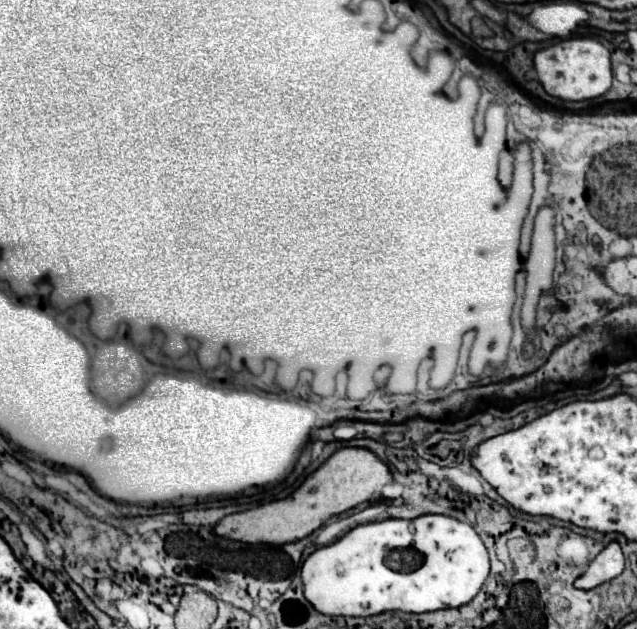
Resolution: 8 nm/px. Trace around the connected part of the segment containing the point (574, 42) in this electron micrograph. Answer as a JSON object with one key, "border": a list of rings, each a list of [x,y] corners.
{"border":[[[574,36],[564,39],[534,56],[538,78],[550,96],[562,100],[590,100],[602,96],[612,86],[610,50],[594,37]]]}

